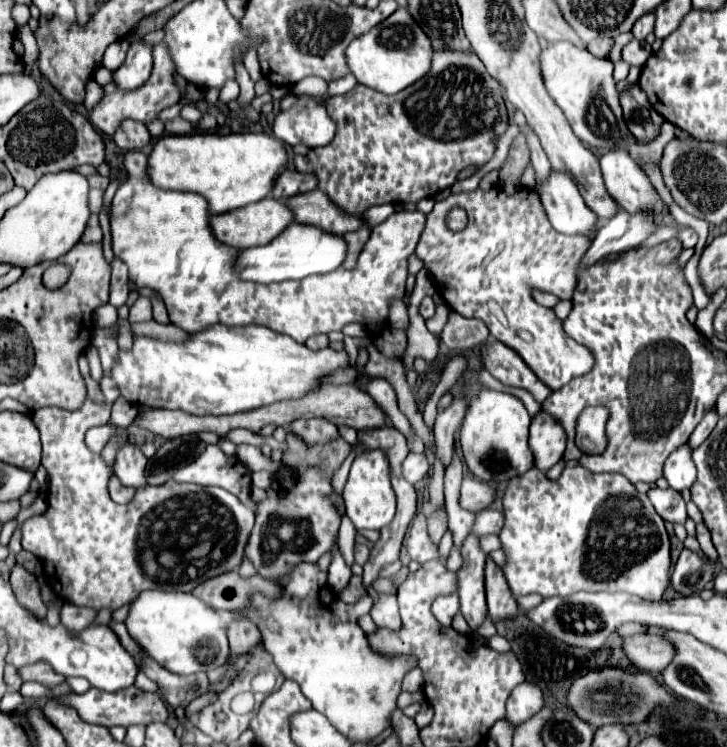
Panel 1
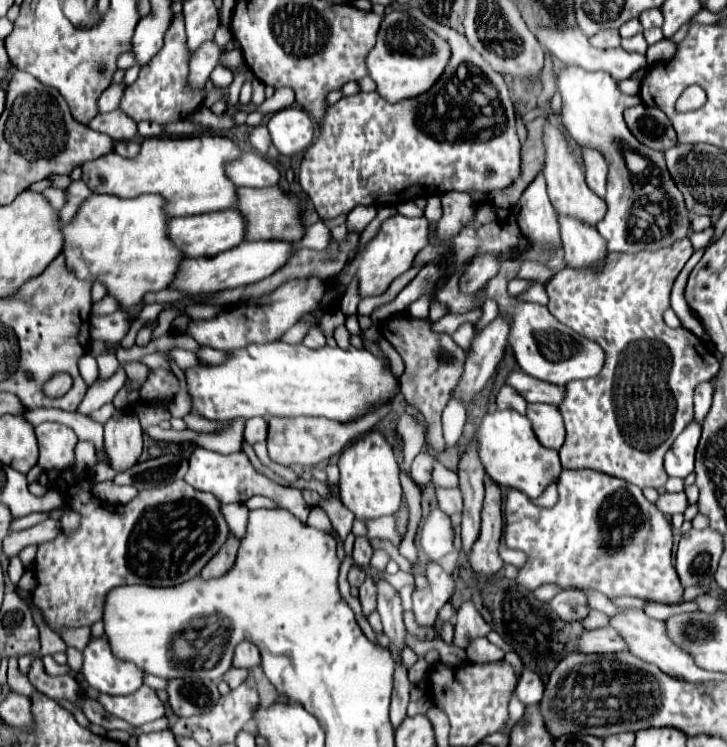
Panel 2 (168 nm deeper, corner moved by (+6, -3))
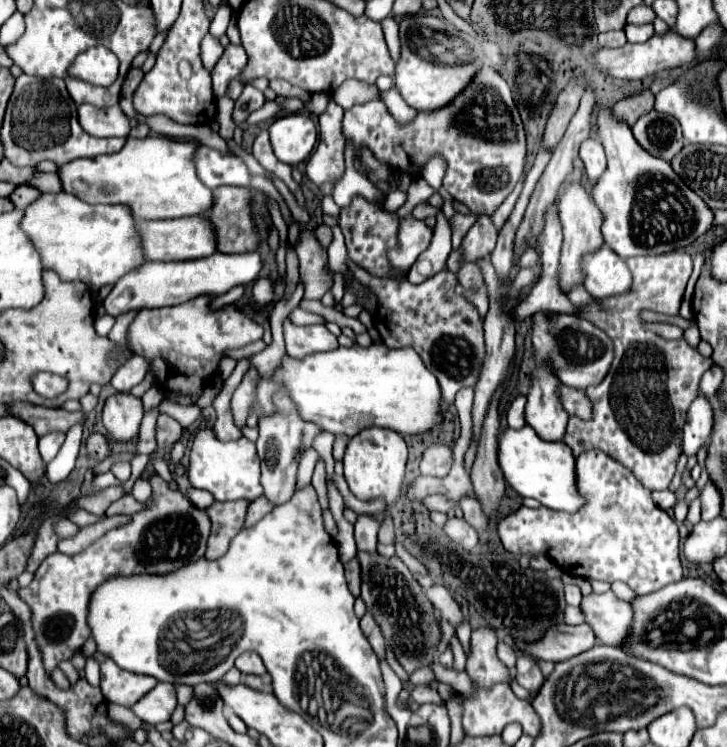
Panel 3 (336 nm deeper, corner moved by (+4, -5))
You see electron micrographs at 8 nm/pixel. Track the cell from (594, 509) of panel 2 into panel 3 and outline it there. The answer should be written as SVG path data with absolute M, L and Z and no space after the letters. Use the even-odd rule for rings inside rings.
M583 451L577 457L577 485L579 491L585 495L587 505L577 513L561 513L551 511L545 507L529 509L521 507L517 513L505 517L499 523L499 537L507 551L511 553L543 553L553 559L563 571L585 577L585 579L599 579L599 581L623 581L627 583L637 595L653 593L669 583L675 583L683 577L681 561L679 561L679 531L675 521L659 509L653 499L651 491L637 483L637 477L609 457L603 451Z

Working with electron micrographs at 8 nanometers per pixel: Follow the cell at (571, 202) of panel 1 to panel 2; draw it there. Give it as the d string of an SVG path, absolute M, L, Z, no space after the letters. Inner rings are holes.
M557 213L557 221L561 227L561 241L563 241L567 265L573 269L601 267L607 249L597 229L565 213Z

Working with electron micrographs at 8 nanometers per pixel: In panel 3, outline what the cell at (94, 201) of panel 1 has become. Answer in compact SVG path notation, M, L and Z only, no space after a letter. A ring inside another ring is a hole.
M19 185L19 187L15 187L15 191L9 195L9 199L11 199L11 203L15 203L17 209L23 209L23 207L29 205L33 199L37 199L37 195L39 195L37 189L27 187L27 185Z

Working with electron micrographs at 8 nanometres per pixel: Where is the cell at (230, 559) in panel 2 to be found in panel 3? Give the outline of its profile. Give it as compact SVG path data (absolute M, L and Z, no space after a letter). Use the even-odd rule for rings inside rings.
M237 499L237 501L213 501L205 513L211 521L211 535L207 541L207 557L217 559L225 555L229 549L231 539L241 531L245 513L247 513L249 501L247 499Z

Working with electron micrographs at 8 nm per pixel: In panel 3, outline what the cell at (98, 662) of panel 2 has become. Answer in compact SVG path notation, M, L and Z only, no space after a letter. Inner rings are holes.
M105 659L101 663L101 691L109 703L131 707L143 695L147 695L155 685L157 685L157 679L149 675L123 671L111 659Z

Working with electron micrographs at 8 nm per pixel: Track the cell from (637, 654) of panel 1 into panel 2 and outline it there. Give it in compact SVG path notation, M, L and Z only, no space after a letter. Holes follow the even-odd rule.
M611 627L597 629L597 631L585 631L579 639L581 653L621 653L629 651L625 639Z

